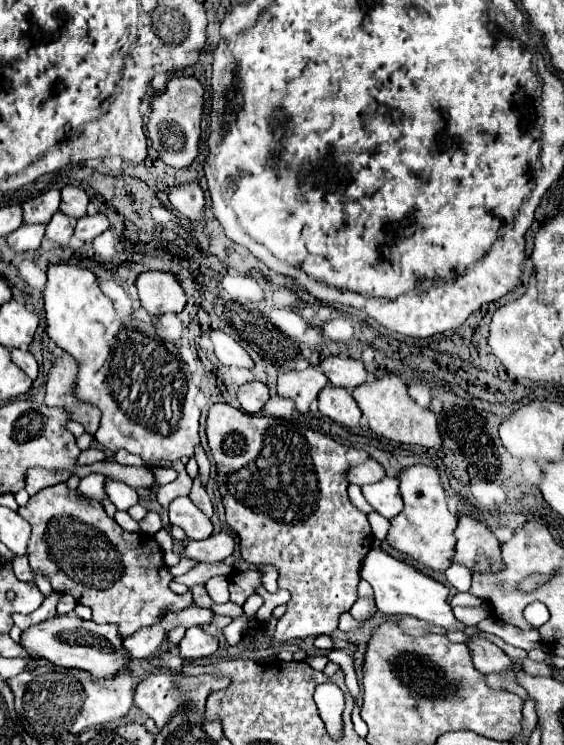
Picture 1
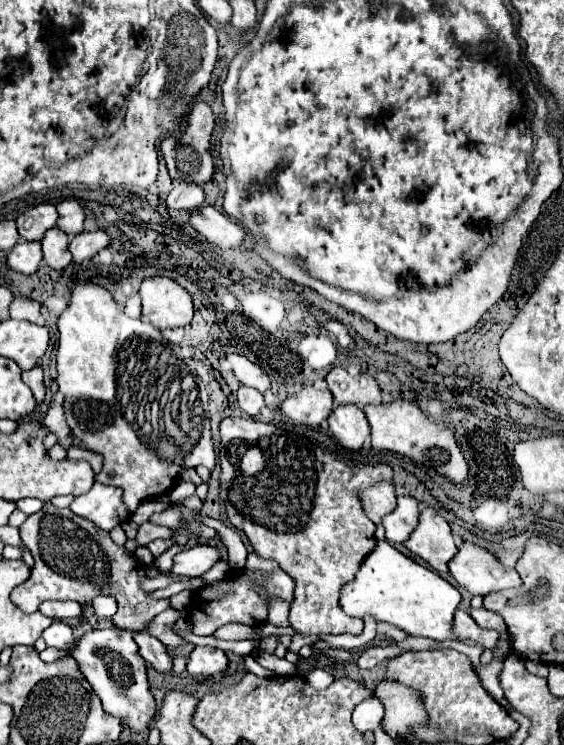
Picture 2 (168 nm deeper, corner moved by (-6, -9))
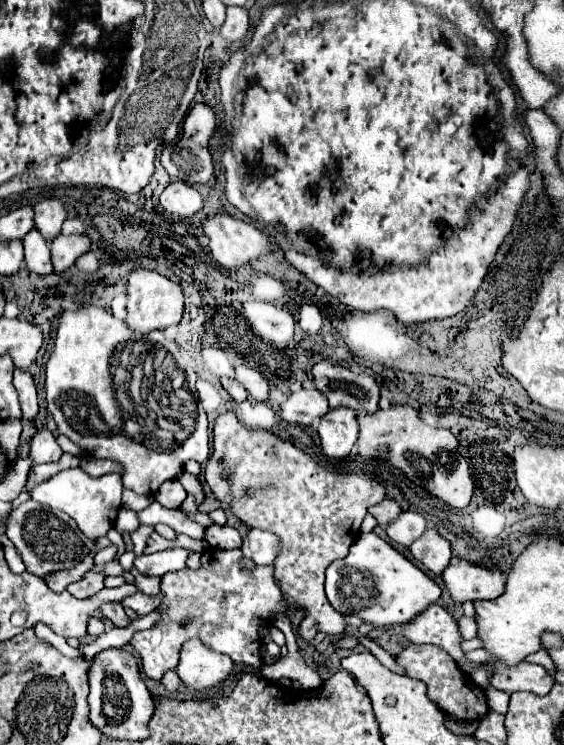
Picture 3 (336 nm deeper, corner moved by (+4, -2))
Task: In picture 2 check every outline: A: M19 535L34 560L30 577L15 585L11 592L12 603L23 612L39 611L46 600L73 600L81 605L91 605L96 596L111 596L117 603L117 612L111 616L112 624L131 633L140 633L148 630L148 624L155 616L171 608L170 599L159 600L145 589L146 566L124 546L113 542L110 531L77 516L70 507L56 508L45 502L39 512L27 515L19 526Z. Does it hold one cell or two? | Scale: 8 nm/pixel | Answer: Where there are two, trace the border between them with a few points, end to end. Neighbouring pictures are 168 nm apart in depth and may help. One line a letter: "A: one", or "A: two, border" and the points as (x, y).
A: one

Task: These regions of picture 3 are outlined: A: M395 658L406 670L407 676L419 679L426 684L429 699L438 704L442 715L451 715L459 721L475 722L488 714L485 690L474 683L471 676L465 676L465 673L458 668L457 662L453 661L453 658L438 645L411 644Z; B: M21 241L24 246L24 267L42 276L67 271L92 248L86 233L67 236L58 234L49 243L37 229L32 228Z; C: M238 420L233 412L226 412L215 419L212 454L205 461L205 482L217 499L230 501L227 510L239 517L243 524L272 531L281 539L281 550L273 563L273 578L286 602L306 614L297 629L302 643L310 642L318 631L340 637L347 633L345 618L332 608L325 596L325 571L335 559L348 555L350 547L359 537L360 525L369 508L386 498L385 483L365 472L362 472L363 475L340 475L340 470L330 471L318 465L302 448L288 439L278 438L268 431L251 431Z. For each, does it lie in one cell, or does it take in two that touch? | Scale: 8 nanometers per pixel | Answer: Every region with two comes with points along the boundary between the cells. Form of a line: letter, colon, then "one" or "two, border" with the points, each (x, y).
A: one
B: two, border (50, 243), (50, 259), (53, 271)
C: one

